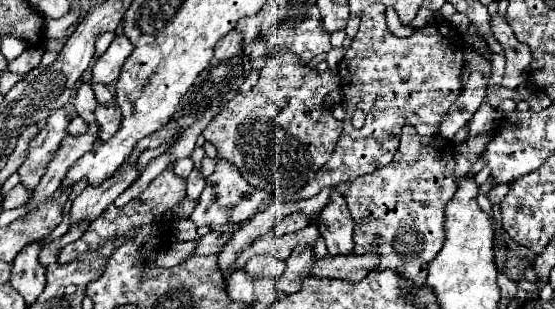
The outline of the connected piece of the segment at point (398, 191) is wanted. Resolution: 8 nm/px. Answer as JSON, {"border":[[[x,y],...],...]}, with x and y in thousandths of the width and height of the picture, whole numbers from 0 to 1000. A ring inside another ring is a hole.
{"border":[[[730,398],[708,521],[668,566],[643,573],[618,625],[640,715],[640,799],[658,799],[658,819],[683,819],[683,871],[708,871],[751,922],[769,909],[769,864],[802,780],[798,683],[823,618],[813,482],[816,463],[809,450],[791,437],[759,443],[744,405]],[[632,644],[636,657],[629,657]]]}

